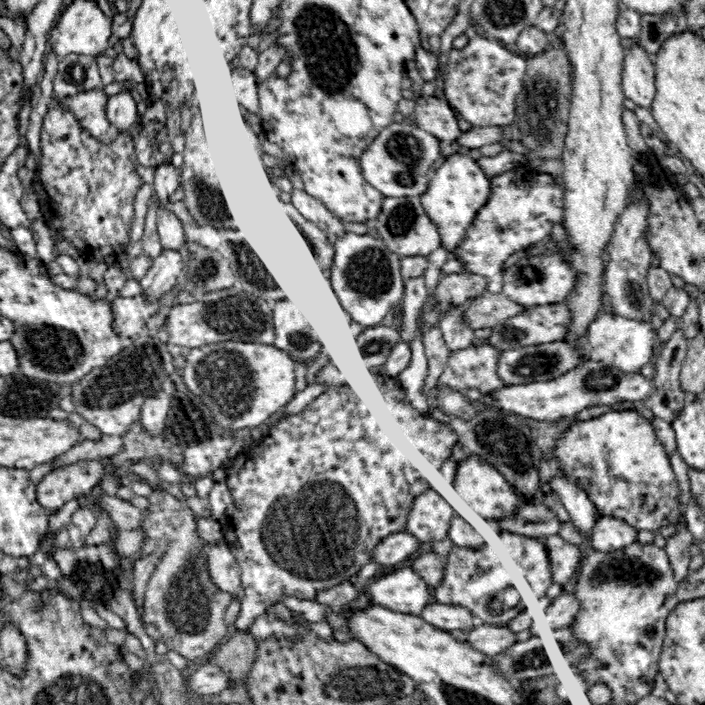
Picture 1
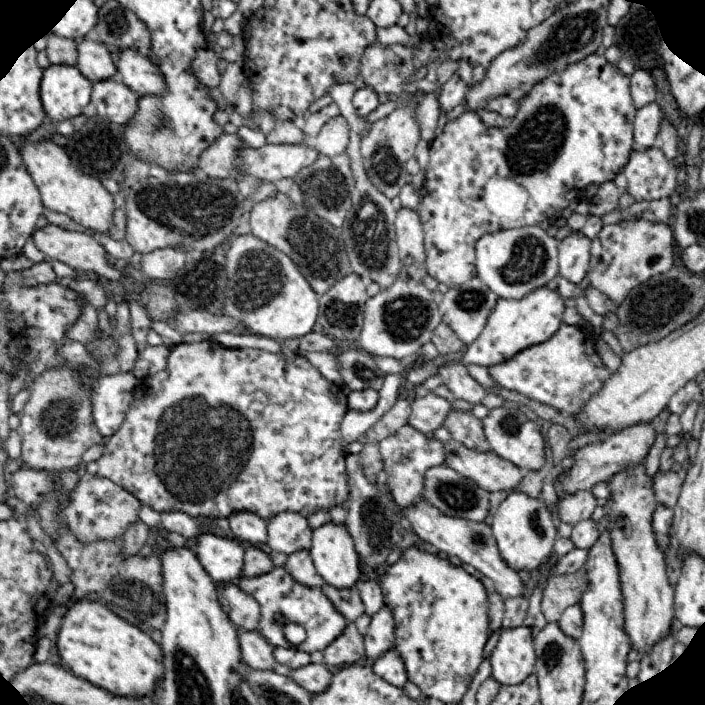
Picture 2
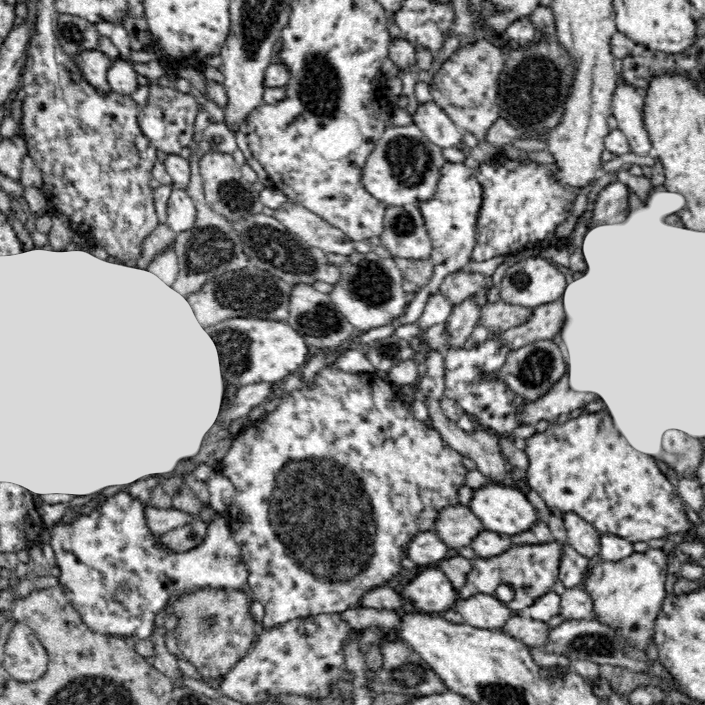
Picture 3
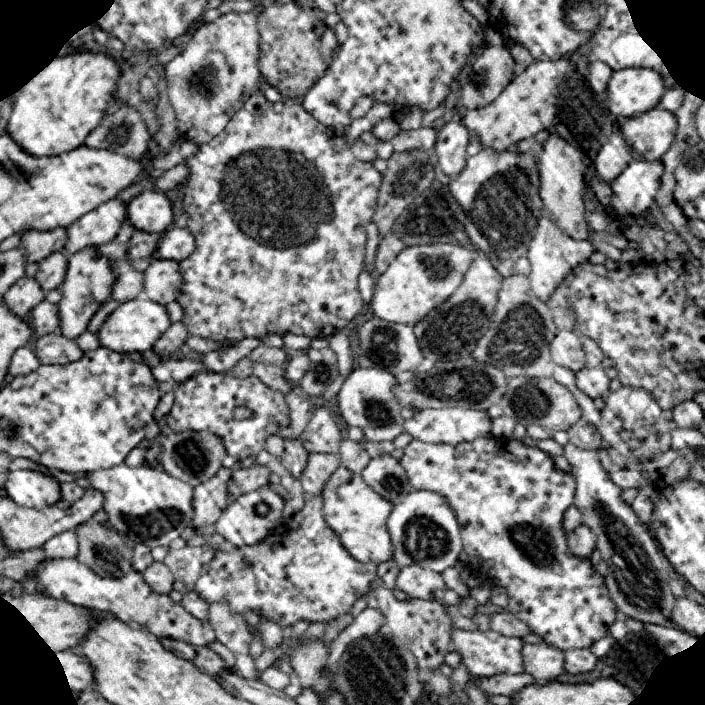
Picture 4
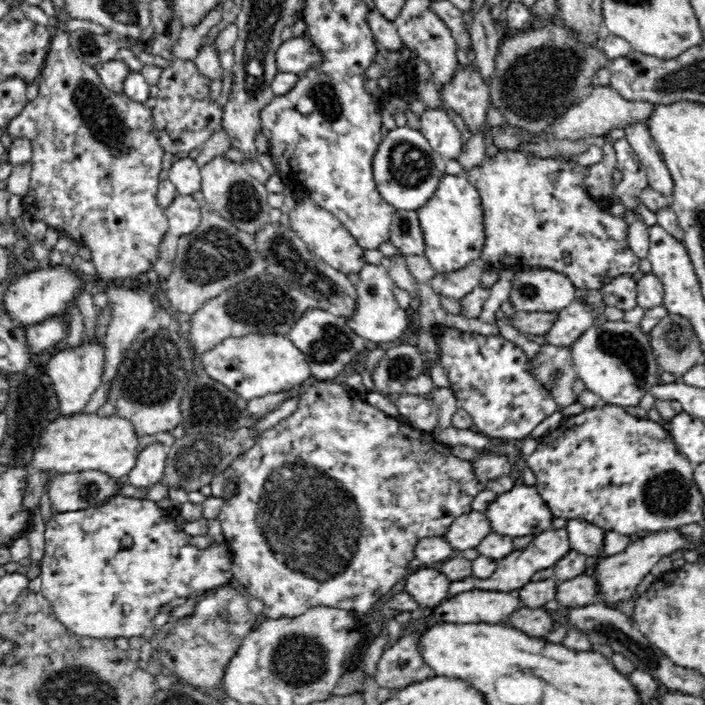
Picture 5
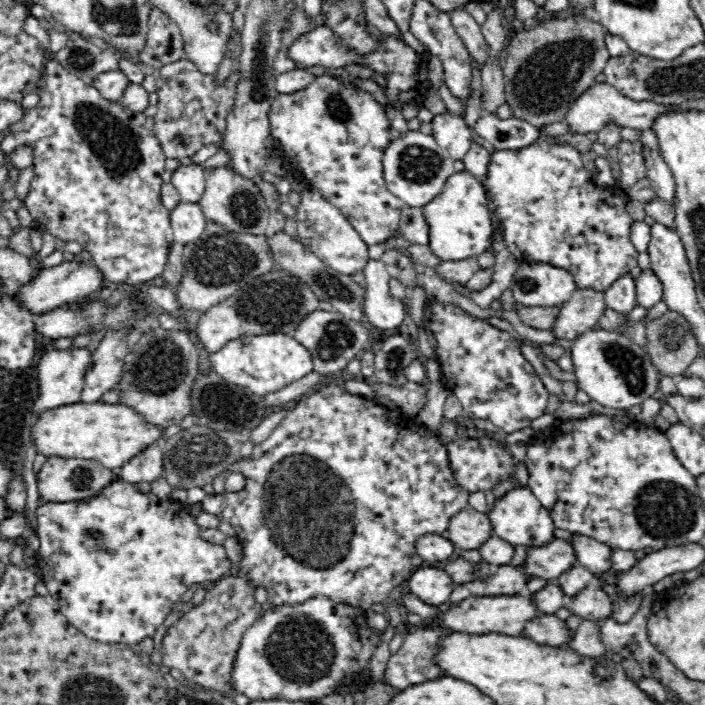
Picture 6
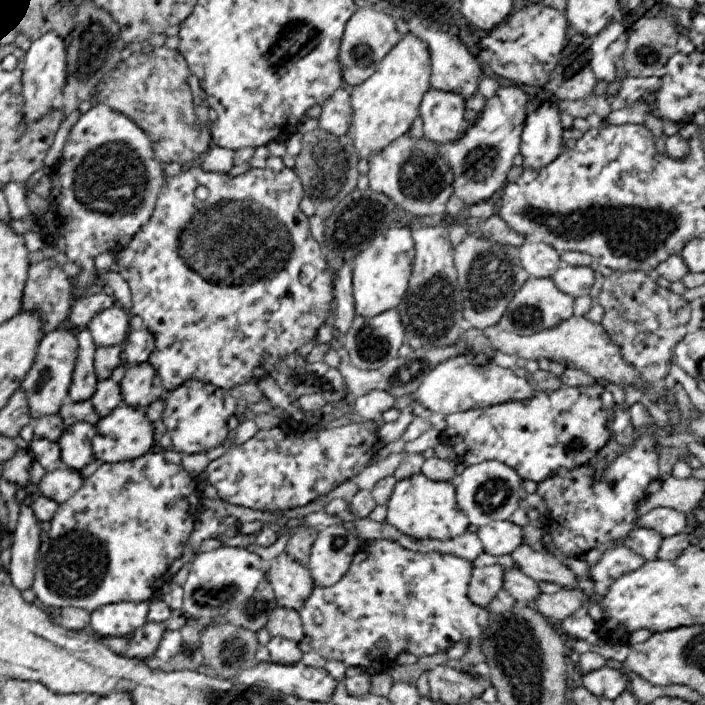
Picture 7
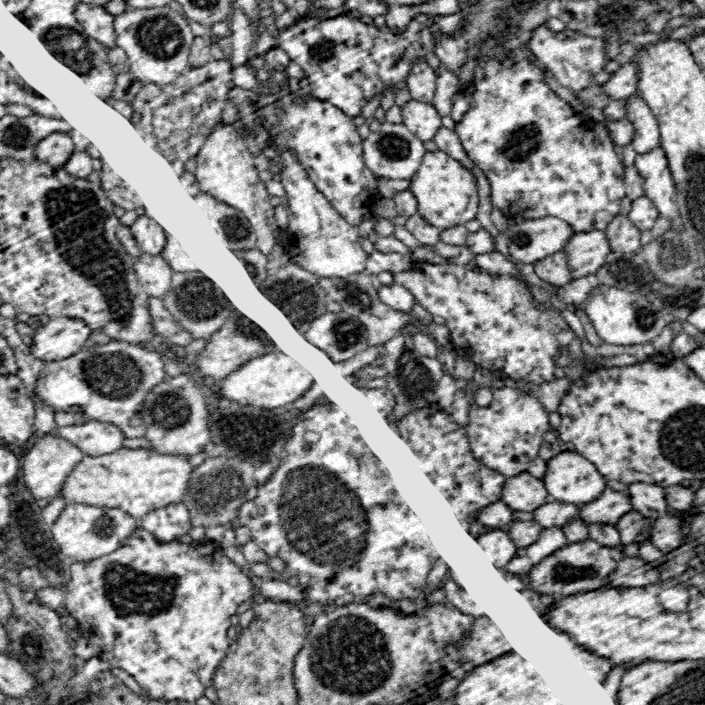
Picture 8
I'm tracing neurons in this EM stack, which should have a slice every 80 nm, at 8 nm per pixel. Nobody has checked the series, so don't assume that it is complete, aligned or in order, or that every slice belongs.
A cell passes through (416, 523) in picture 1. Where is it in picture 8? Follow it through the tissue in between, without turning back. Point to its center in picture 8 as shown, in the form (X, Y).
(523, 492)

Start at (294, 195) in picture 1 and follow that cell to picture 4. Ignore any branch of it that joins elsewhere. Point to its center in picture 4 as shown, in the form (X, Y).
(451, 426)

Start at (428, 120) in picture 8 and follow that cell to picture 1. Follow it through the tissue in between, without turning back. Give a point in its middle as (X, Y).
(433, 114)

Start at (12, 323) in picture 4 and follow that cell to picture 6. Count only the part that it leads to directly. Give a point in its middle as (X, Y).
(651, 569)

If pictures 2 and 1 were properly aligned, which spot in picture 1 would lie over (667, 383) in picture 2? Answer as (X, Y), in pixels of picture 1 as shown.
(613, 135)

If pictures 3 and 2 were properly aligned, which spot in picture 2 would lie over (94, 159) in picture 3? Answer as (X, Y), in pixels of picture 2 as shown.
(305, 40)

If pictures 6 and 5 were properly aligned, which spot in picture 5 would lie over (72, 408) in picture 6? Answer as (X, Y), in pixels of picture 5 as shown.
(82, 418)

